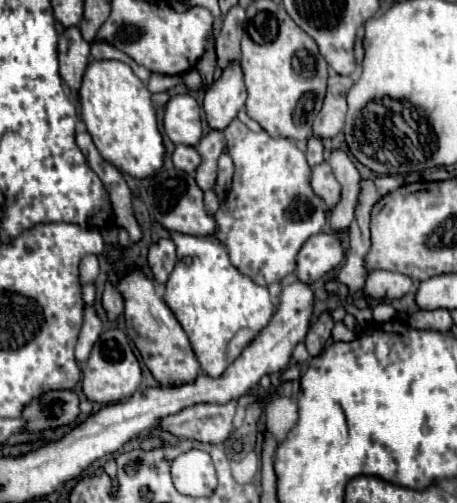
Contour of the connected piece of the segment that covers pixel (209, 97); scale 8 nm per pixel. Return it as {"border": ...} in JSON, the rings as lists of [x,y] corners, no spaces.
{"border":[[[230,62],[218,80],[210,88],[206,88],[204,96],[204,112],[210,128],[224,130],[238,114],[238,110],[246,104],[246,86],[242,68],[238,62]]]}

